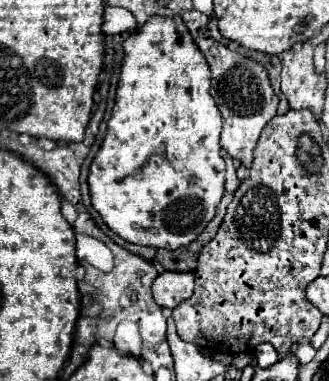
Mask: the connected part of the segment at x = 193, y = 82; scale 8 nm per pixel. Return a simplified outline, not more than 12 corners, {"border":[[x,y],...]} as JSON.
{"border":[[180,18],[124,42],[92,208],[194,242],[224,196],[222,116]]}

